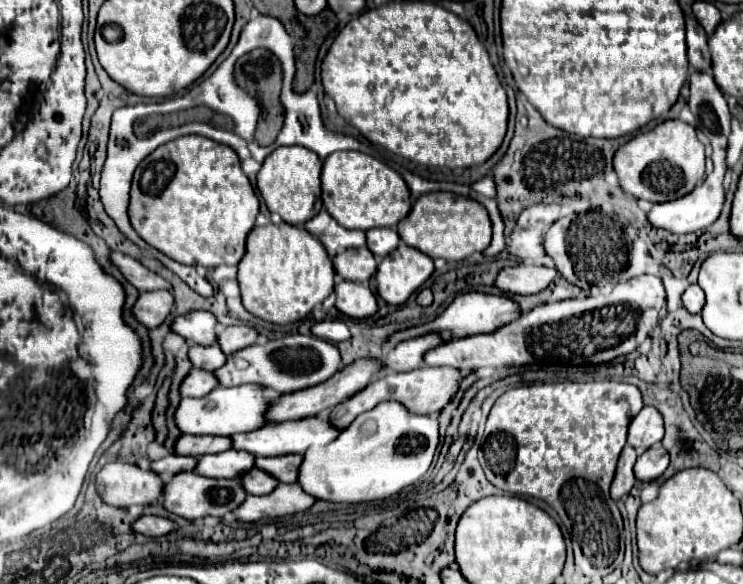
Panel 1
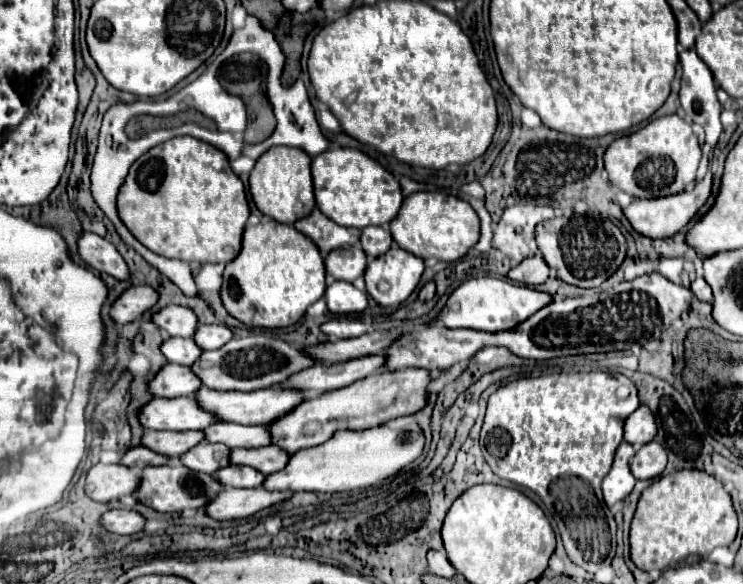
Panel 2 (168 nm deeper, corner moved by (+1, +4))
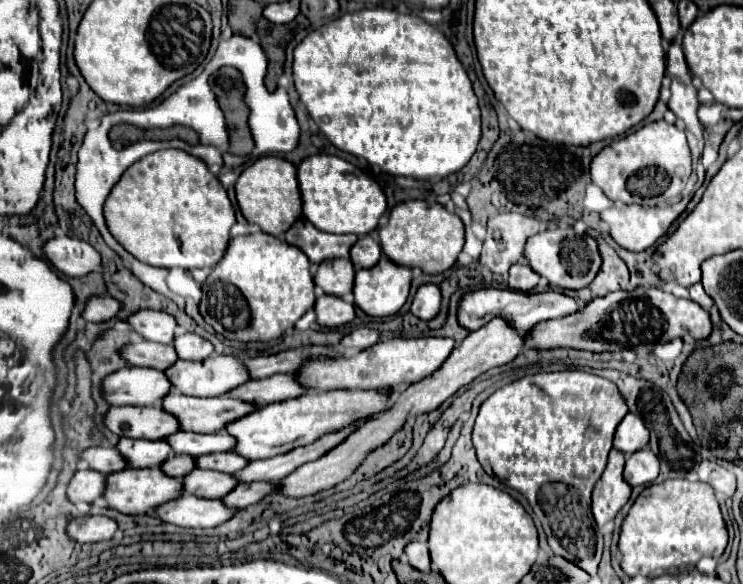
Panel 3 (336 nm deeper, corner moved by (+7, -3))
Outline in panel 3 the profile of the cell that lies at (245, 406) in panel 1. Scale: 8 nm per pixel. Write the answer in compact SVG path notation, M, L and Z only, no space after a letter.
M160 406L110 408L104 414L104 426L118 436L144 440L162 440L170 432L178 430L174 416L164 412Z

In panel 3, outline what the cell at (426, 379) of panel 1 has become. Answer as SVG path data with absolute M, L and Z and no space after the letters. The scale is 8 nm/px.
M330 390L330 392L304 392L302 396L266 404L242 416L230 424L226 424L226 432L236 438L234 452L246 460L262 460L270 456L278 456L280 452L290 452L300 444L310 444L316 436L324 436L324 432L336 432L344 424L352 424L352 420L370 416L388 410L392 398L380 394L380 390Z

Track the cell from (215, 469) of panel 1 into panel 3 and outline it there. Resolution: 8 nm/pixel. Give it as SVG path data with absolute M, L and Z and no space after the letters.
M170 454L168 460L164 460L160 464L160 470L166 476L170 476L170 478L184 478L194 468L192 460L194 460L192 456L176 456L176 454Z

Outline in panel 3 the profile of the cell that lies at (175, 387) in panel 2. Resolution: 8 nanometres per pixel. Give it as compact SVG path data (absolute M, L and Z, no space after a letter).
M126 366L104 378L102 398L110 406L160 406L170 388L164 372Z

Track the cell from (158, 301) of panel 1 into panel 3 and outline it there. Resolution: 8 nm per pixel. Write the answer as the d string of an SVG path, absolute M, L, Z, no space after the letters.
M92 296L82 310L82 318L88 322L106 322L114 318L118 310L120 304L112 296Z

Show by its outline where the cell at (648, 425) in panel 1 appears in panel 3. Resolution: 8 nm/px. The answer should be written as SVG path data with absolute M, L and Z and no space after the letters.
M626 414L624 420L618 424L614 434L614 446L624 452L632 454L648 444L648 428L644 426L644 420L636 414Z

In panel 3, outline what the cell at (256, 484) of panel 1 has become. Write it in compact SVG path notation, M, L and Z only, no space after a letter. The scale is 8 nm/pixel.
M198 470L190 472L182 480L182 492L194 494L200 498L208 500L218 500L220 496L226 496L238 482L232 476L224 476L220 472L208 472L208 470Z

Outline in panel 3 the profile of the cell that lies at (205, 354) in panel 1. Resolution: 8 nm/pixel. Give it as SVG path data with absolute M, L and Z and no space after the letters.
M158 342L124 344L120 348L120 358L126 360L130 366L148 366L156 370L164 370L178 360L172 346L158 344Z

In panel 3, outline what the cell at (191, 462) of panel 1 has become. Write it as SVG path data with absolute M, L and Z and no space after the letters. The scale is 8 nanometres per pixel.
M90 446L84 448L80 452L80 460L86 462L92 470L100 472L100 474L108 474L108 472L116 472L124 466L124 458L118 456L114 452L114 448L106 448L106 446Z

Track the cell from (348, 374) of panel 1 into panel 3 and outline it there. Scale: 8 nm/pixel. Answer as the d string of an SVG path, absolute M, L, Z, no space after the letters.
M168 392L168 396L162 398L162 408L178 420L180 430L220 432L224 430L224 424L246 416L256 406L244 404L242 400L230 396L192 398L180 392Z

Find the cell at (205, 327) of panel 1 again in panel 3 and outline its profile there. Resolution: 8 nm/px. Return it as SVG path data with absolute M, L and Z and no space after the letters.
M144 308L140 312L134 312L128 316L128 324L134 332L138 332L144 340L160 342L160 344L172 344L176 320L168 316L166 312Z

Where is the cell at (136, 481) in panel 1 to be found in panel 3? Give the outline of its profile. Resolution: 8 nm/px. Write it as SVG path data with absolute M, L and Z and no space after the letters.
M78 468L68 484L66 496L74 504L80 502L90 504L92 500L102 496L102 490L104 490L104 474L92 472L90 468Z

